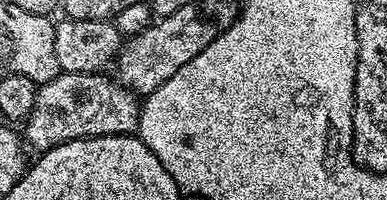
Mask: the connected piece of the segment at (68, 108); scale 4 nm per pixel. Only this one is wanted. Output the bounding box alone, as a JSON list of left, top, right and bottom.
[22,71,141,151]

